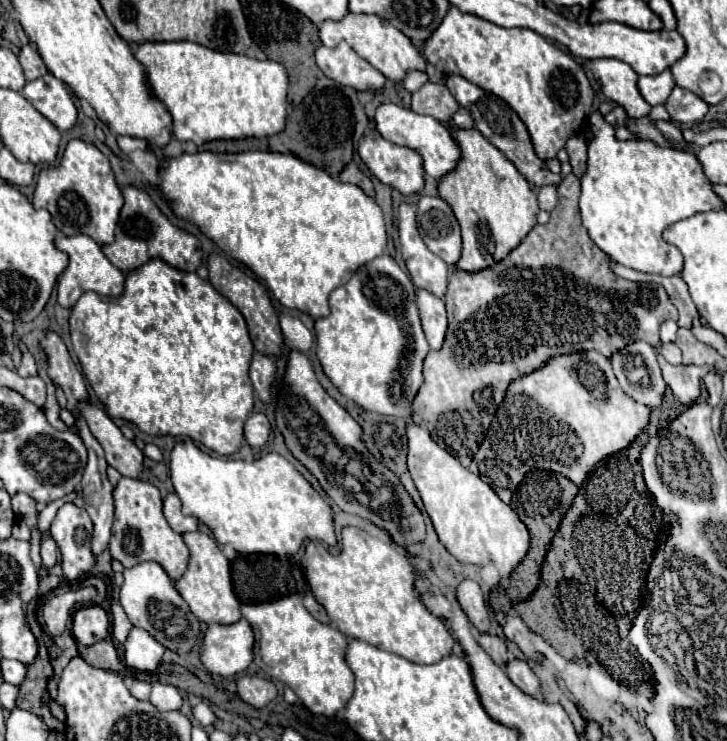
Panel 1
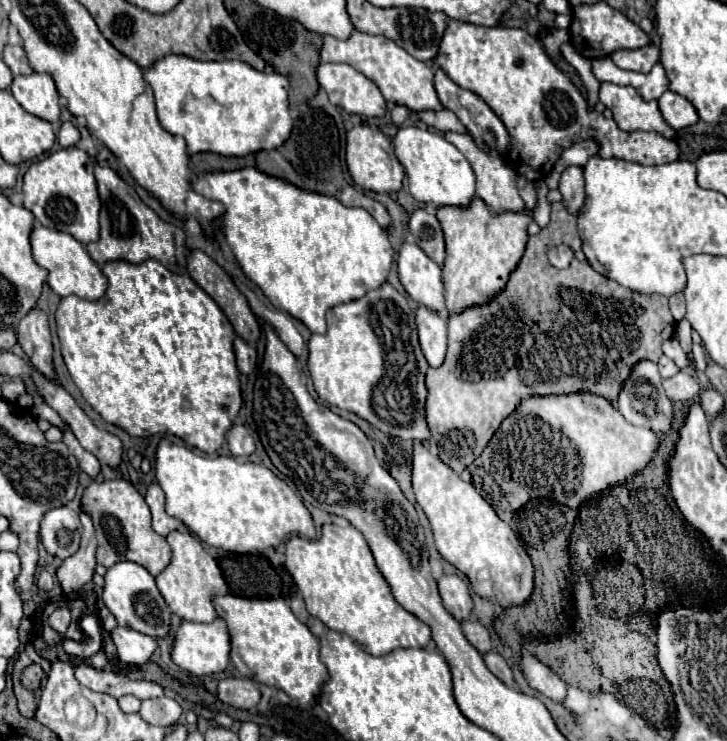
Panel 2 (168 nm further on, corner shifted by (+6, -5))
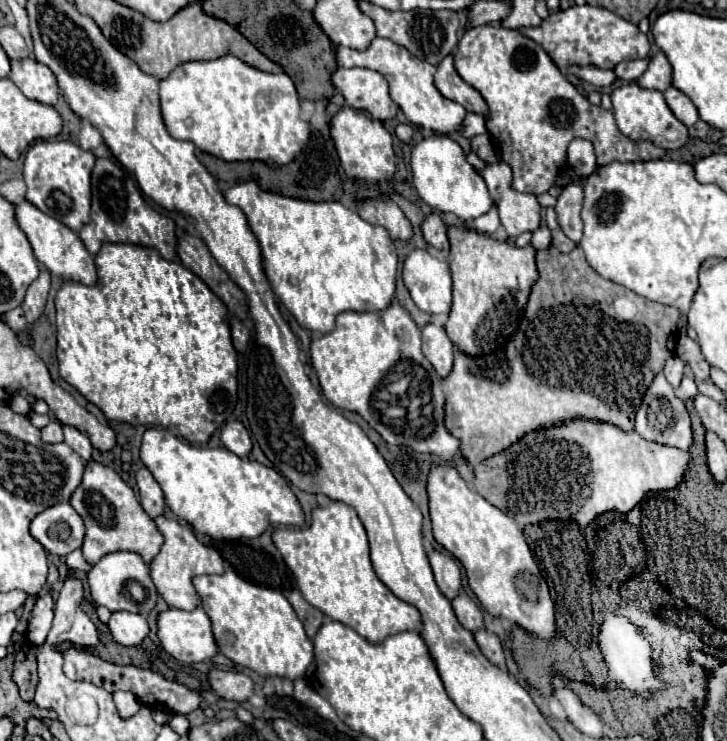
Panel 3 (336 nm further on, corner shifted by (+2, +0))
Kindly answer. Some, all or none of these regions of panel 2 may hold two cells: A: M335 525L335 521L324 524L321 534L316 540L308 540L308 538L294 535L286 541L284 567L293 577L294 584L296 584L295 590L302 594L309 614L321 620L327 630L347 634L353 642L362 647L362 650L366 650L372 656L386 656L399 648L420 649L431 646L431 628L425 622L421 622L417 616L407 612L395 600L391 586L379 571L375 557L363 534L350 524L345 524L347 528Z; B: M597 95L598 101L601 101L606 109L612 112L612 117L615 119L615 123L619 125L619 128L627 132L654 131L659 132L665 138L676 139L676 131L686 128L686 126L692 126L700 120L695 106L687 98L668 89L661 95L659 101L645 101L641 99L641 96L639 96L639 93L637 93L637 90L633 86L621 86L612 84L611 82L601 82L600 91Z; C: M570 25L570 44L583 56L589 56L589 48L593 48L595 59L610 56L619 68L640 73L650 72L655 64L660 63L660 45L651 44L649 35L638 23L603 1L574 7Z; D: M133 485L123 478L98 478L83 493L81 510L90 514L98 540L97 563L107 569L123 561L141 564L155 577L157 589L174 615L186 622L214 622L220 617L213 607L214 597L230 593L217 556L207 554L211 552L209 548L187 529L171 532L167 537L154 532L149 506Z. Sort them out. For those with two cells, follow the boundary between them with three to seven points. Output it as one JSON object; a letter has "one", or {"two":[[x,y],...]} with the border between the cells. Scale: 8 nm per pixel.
{"A":"one","B":{"two":[[658,101],[657,107],[661,117],[676,130]]},"C":{"two":[[649,43],[634,49],[620,48],[613,51],[610,55]]},"D":{"two":[[166,537],[166,542],[171,549],[171,556],[168,564],[156,577]]}}

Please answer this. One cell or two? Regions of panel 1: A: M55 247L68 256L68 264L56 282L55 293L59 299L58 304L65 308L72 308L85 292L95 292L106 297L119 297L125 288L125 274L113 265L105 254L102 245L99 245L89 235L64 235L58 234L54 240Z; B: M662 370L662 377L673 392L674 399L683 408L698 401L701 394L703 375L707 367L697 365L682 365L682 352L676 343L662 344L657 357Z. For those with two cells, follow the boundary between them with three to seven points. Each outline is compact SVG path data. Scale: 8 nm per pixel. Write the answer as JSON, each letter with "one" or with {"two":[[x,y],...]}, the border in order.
{"A":"one","B":{"two":[[658,354],[670,364],[681,365]]}}

